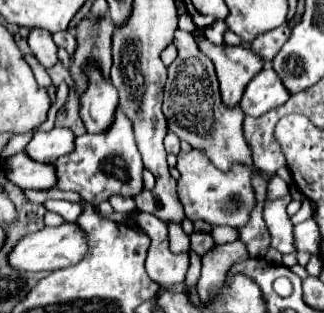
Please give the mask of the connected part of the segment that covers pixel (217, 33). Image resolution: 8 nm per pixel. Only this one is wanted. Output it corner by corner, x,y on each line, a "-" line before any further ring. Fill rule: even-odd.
216,21
214,25
210,25
210,27
206,29
206,35
208,35
208,39
210,39
214,45
222,45
226,31
228,31
228,25
226,25
224,21

